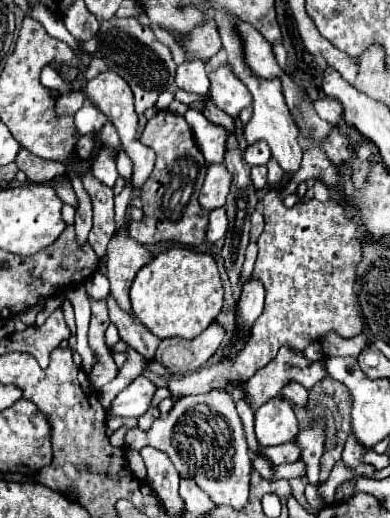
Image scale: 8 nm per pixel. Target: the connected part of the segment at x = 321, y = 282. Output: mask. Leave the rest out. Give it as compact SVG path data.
M279 189L269 191L263 197L261 207L265 229L257 239L259 255L251 277L265 287L265 309L255 321L241 353L231 361L203 367L169 381L167 387L173 395L185 397L193 393L209 393L211 389L233 389L235 385L249 381L255 371L275 359L283 345L291 345L295 351L305 351L329 333L337 333L343 339L363 333L365 321L361 319L353 287L357 281L357 265L363 259L363 239L359 225L347 215L345 207L335 199L325 203L311 199L309 203L287 209L279 197Z

